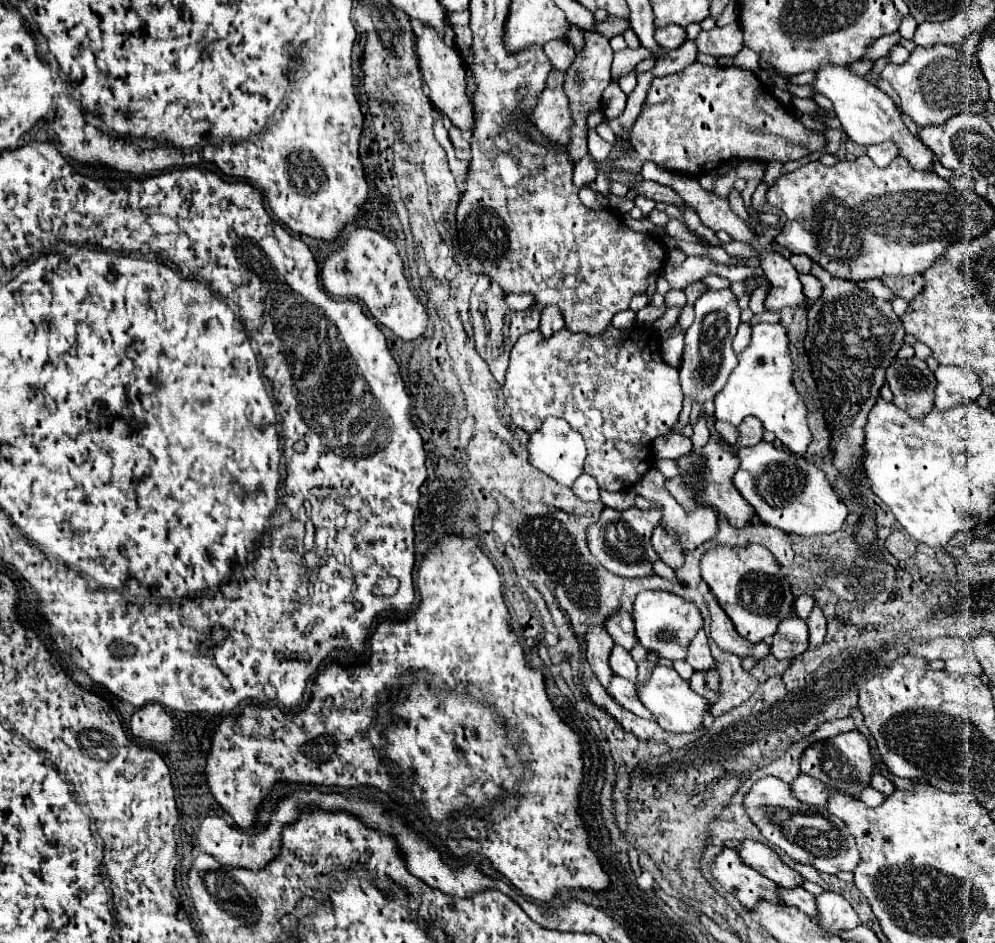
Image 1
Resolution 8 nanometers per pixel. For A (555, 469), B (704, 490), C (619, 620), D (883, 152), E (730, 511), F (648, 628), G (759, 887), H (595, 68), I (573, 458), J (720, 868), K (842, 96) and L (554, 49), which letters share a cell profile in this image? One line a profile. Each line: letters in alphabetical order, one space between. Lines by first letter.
A I
B E
C
D
F
G J
H
K
L

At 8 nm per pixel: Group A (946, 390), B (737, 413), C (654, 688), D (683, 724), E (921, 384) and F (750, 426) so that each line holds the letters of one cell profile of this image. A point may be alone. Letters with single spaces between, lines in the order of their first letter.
A
B
C D
E
F

